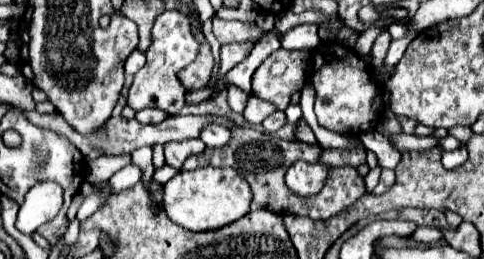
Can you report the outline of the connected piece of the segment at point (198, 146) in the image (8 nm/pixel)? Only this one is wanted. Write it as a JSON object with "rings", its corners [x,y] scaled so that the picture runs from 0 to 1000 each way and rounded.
{"rings":[[[386,537],[386,544],[362,544],[362,552],[341,552],[341,629],[362,645],[362,653],[374,653],[378,622],[390,606],[390,598],[403,598],[403,591],[419,591],[424,583],[424,552],[415,537]]]}

